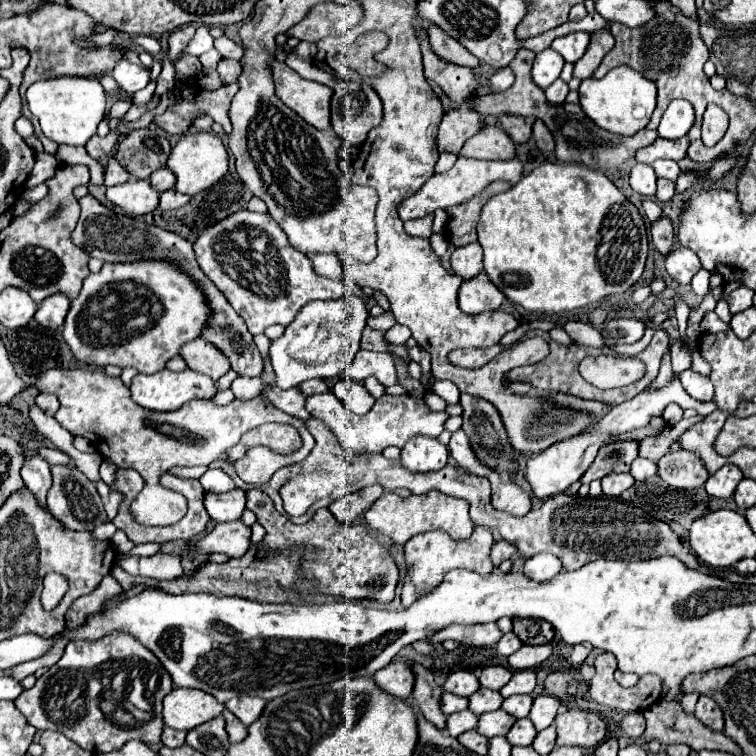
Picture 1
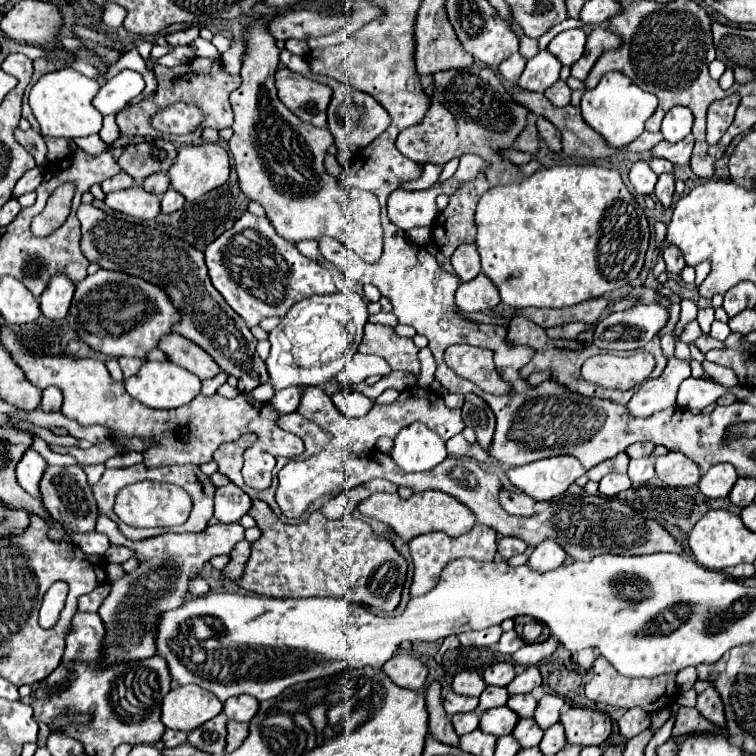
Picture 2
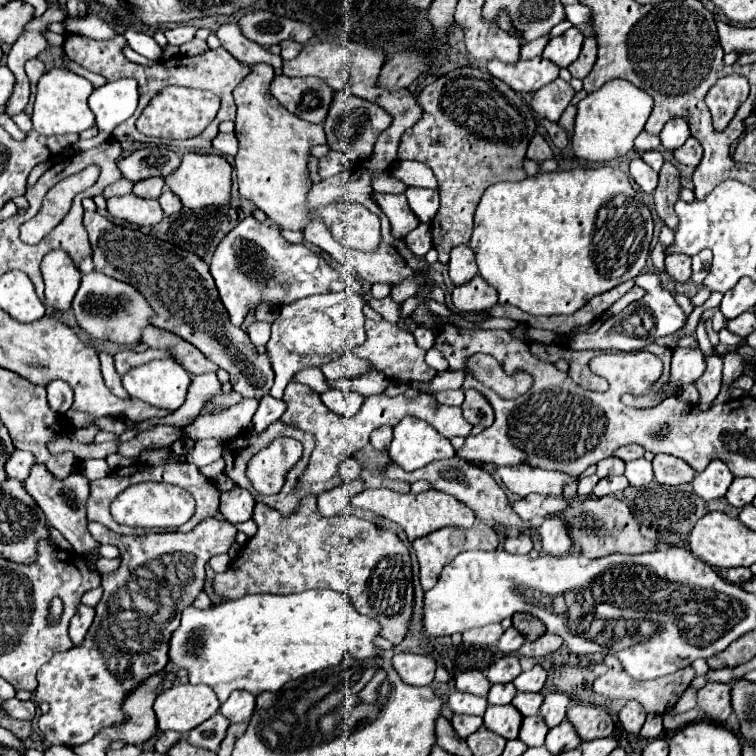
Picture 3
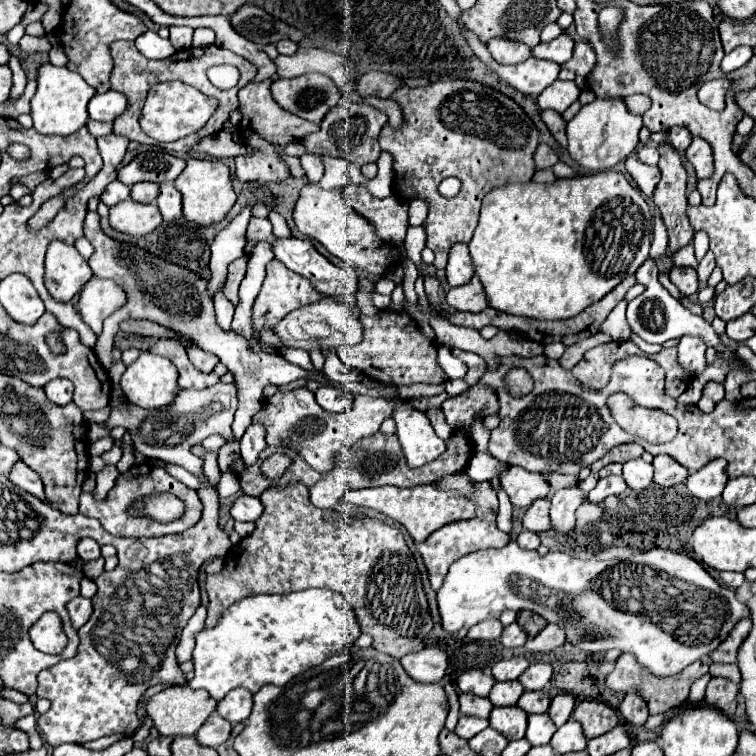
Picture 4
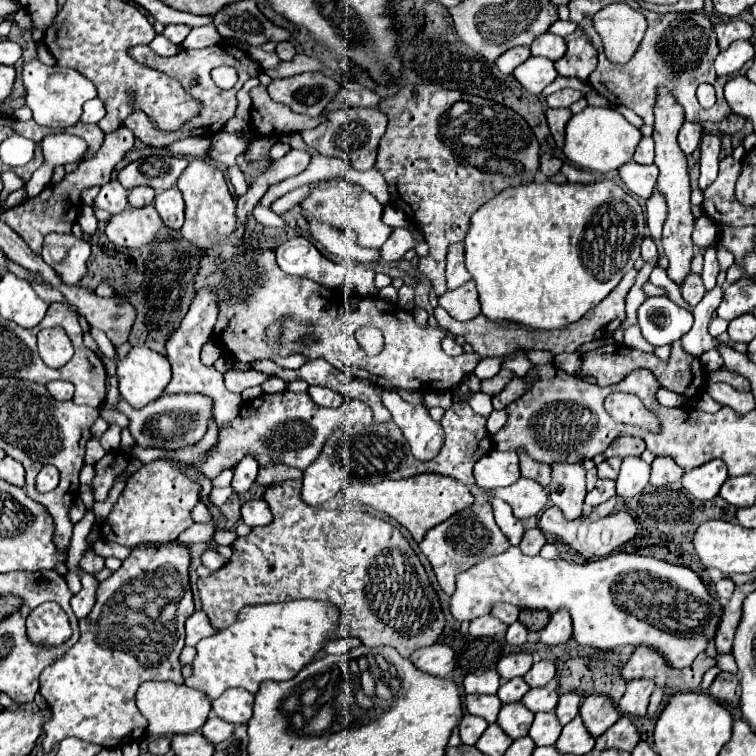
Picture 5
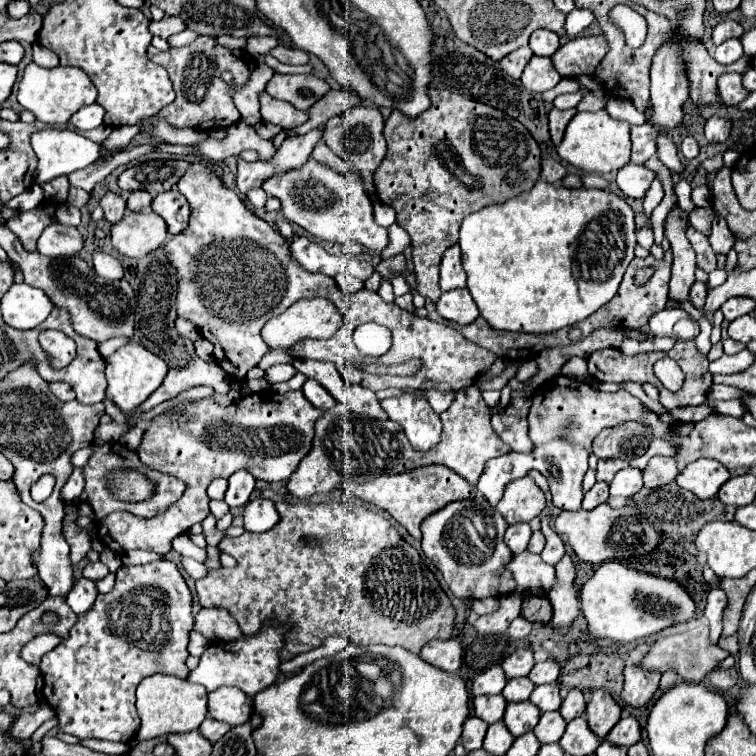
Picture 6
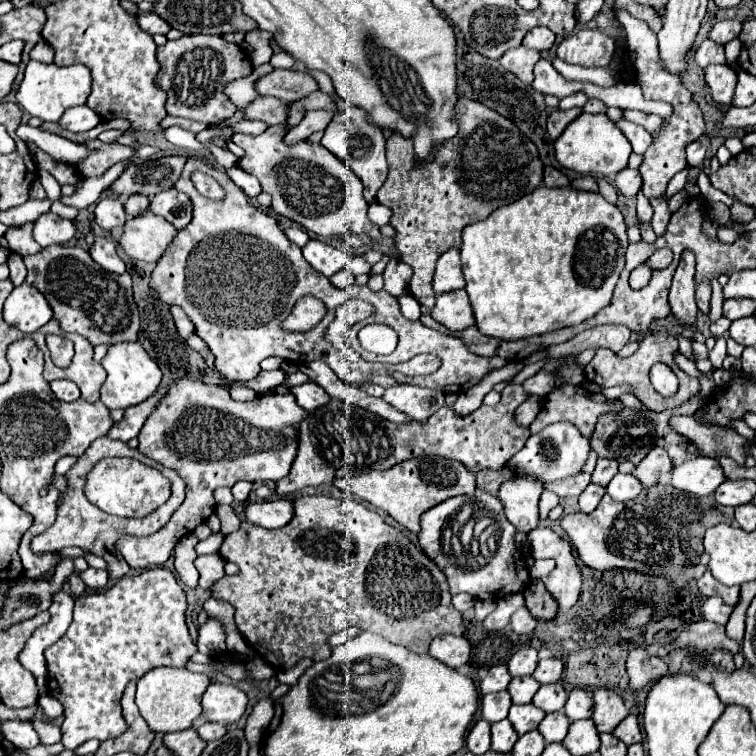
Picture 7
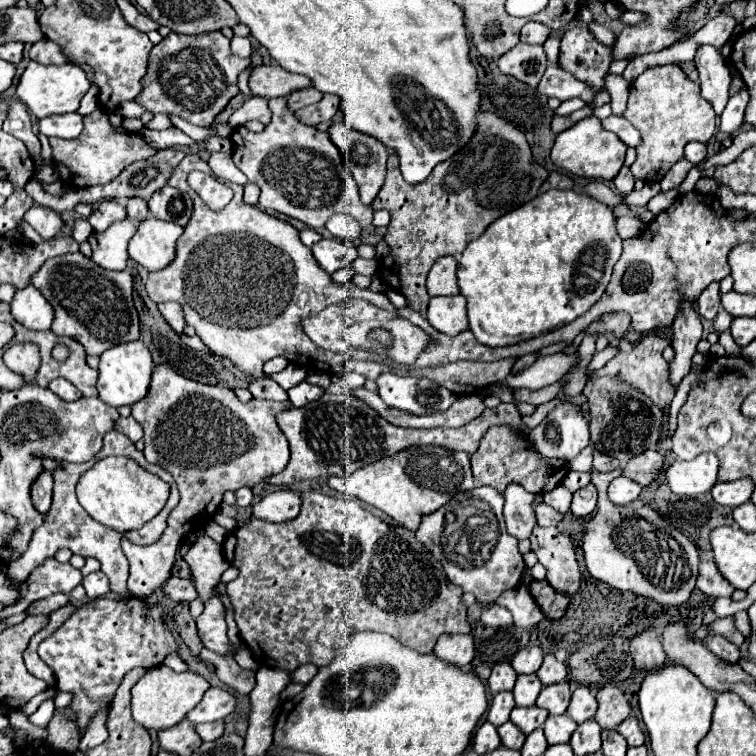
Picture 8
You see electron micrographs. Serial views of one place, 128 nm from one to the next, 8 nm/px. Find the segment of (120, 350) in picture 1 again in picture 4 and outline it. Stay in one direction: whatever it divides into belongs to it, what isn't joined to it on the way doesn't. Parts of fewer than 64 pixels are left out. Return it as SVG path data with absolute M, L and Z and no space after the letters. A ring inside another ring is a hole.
M90 278L78 298L78 312L82 320L96 332L102 332L102 322L112 312L120 310L126 304L126 292L116 286L112 280Z

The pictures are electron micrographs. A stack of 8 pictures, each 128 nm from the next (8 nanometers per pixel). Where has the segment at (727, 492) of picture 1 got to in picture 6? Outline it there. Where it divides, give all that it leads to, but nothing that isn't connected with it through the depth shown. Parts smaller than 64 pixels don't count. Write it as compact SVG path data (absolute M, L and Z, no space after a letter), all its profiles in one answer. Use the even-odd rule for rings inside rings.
M704 458L688 464L678 476L676 484L684 490L690 490L700 500L714 498L720 490L720 486L730 478L730 472L724 468L724 464Z

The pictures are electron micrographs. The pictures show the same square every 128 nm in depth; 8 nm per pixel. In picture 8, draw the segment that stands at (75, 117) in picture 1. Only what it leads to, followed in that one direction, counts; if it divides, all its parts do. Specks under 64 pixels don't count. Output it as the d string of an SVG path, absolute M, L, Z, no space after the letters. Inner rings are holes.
M30 62L24 74L20 76L16 96L26 104L26 108L38 118L46 118L52 114L64 114L64 112L76 112L80 106L82 96L88 92L90 82L86 72L80 66L74 64L62 64L62 66L44 66L40 62Z

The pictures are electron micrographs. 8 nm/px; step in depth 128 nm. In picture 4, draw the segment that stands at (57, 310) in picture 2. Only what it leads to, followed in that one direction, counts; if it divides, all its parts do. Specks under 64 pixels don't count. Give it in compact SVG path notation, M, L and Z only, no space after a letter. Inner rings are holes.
M54 240L46 252L44 284L50 296L58 302L70 302L80 288L92 278L88 262L70 244Z

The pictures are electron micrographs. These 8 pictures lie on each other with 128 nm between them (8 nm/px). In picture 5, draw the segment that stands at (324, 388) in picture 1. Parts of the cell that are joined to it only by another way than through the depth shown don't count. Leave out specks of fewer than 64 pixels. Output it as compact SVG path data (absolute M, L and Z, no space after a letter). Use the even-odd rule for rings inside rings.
M244 456L244 460L240 460L234 468L234 480L232 480L232 488L234 494L242 494L246 492L254 480L256 480L256 472L258 472L258 462L254 456Z

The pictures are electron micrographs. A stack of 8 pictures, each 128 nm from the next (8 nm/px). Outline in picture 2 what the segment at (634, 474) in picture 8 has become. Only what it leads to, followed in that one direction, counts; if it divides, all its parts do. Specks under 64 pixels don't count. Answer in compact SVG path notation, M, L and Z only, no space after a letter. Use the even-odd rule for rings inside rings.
M670 452L656 458L656 476L668 486L696 486L700 468L684 454Z

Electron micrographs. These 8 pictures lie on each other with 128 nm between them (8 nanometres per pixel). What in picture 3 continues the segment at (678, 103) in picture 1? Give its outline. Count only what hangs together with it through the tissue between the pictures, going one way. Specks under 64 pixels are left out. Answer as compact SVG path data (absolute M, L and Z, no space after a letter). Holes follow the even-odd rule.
M672 118L664 124L662 132L660 132L660 140L662 140L662 146L666 150L674 150L674 148L680 148L686 138L690 136L690 128L688 128L688 122L684 118Z

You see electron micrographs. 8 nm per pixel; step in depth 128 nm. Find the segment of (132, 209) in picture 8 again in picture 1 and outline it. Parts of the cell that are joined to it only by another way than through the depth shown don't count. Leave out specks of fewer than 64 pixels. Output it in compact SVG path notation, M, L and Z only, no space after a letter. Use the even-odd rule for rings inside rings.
M160 168L160 170L156 170L150 176L150 184L158 192L164 192L164 190L172 188L174 186L174 180L176 180L176 176L174 176L174 172L170 168Z

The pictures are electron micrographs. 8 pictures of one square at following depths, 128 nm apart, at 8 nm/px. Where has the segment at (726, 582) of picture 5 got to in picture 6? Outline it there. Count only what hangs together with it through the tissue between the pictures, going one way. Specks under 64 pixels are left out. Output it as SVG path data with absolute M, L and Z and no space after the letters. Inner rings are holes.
M712 588L708 592L708 602L706 602L706 608L704 608L704 616L708 620L708 626L710 626L710 642L716 644L718 638L720 638L720 632L722 632L722 612L726 608L726 592L720 590L720 588Z

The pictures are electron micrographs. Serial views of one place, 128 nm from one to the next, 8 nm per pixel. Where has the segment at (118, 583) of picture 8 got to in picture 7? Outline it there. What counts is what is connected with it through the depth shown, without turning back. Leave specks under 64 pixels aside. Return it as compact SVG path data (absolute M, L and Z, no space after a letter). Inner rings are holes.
M102 436L102 438L98 438L98 440L94 440L94 442L90 444L90 448L78 458L78 462L74 464L74 468L70 468L70 470L66 472L66 478L68 478L68 482L70 482L70 490L68 490L68 494L64 496L62 506L58 506L58 518L56 518L56 522L54 522L52 528L48 528L44 534L40 534L40 536L36 536L36 538L32 540L32 550L34 550L36 554L40 554L40 552L56 552L56 550L62 550L62 548L66 548L66 546L80 546L80 548L84 548L84 550L90 550L90 552L96 554L96 556L102 556L102 558L108 562L108 574L110 574L110 578L116 578L116 580L122 578L122 576L126 576L126 574L130 572L126 560L124 560L124 558L116 552L116 548L114 548L116 540L118 540L122 534L148 536L150 532L160 530L160 528L170 520L170 516L174 514L174 510L184 502L184 490L186 490L186 482L180 480L180 476L178 476L174 470L164 468L162 464L158 464L158 462L154 462L154 460L142 456L138 450L128 448L124 442L120 442L120 440L108 440L106 436ZM120 456L124 456L124 458L136 458L136 460L140 460L142 464L160 470L160 472L170 480L170 484L172 484L172 494L170 494L170 498L168 498L160 508L156 508L150 516L144 518L126 518L106 514L104 510L96 508L96 506L86 498L86 494L84 494L86 476L88 476L88 472L94 468L94 464L100 462L102 458L120 458Z

